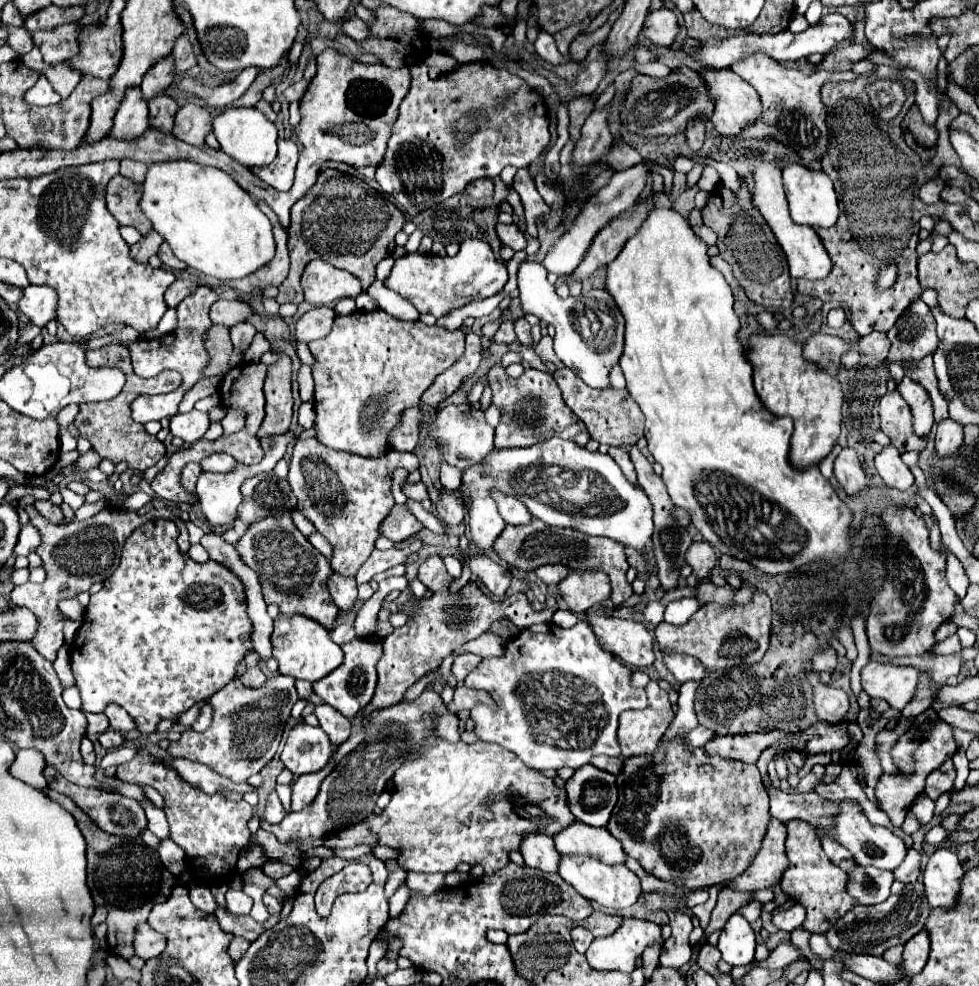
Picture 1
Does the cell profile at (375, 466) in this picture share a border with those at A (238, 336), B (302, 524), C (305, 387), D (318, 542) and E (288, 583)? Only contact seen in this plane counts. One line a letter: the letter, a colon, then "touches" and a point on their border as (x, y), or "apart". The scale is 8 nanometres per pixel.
A: apart
B: touches (306, 518)
C: apart
D: touches (326, 540)
E: touches (330, 566)

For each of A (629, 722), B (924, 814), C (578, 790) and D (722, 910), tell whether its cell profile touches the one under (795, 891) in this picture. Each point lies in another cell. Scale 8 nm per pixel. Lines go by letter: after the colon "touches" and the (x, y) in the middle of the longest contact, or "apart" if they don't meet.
A: apart
B: apart
C: apart
D: apart

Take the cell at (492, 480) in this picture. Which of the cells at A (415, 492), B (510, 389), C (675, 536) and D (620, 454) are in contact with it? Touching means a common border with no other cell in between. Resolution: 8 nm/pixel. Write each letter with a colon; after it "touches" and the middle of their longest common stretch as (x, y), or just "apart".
A: apart
B: touches (542, 441)
C: touches (652, 533)
D: touches (621, 470)

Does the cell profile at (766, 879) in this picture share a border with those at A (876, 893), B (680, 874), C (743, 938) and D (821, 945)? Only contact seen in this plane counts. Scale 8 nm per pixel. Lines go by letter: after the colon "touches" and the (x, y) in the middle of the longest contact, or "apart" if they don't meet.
A: apart
B: touches (755, 854)
C: apart
D: apart

